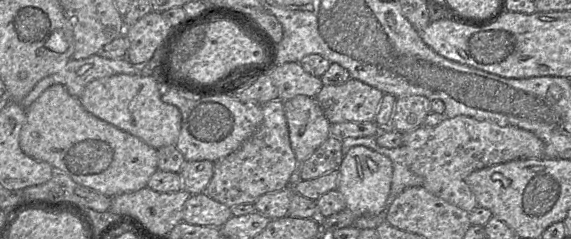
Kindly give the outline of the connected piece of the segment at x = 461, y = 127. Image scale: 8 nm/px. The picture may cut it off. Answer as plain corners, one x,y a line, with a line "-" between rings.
464,115
443,119
435,127
422,125
403,133
403,146
406,164
413,173
423,178
422,186
467,212
478,207
476,197
466,182
472,172
516,159
545,158
544,143
533,132

